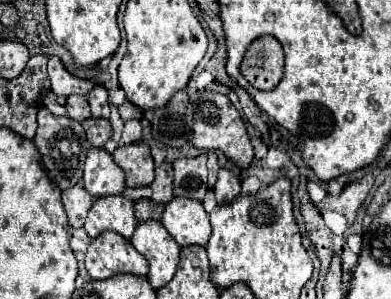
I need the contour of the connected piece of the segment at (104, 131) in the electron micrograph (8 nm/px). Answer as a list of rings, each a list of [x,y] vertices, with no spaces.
[[[89,118],[89,120],[83,122],[83,128],[87,132],[87,140],[91,142],[91,146],[103,148],[105,142],[111,138],[111,124],[109,124],[109,120]]]

